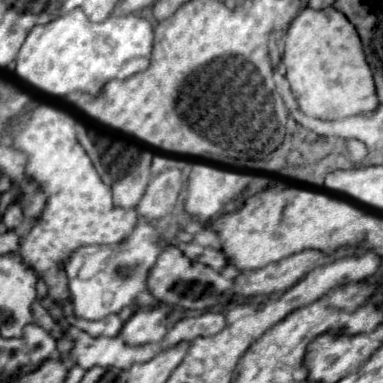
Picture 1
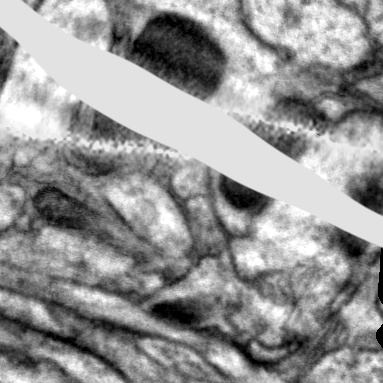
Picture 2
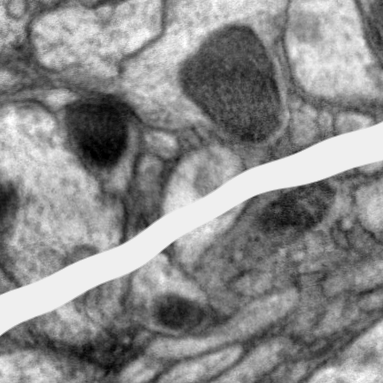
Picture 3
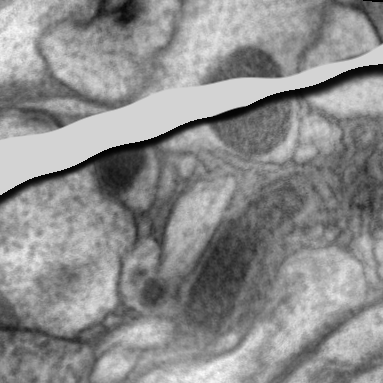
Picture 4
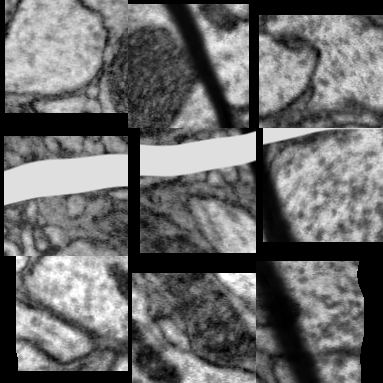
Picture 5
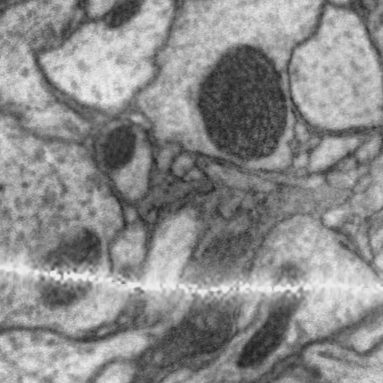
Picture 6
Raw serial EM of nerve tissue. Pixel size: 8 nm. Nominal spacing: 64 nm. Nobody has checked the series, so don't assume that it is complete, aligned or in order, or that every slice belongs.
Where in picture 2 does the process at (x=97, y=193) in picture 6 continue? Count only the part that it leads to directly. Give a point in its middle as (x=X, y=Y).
(x=295, y=232)

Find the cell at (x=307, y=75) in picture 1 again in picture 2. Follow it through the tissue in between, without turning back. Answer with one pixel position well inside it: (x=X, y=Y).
(x=44, y=82)

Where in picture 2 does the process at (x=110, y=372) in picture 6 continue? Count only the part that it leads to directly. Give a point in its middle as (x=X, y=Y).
(x=229, y=359)

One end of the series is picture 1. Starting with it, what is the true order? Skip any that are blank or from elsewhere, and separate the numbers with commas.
1, 2, 3, 4, 5, 6

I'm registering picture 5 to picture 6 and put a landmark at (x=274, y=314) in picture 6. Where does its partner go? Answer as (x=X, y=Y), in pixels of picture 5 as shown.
(x=141, y=337)

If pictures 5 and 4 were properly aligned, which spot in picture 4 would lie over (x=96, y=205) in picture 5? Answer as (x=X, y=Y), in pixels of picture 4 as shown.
(x=304, y=183)

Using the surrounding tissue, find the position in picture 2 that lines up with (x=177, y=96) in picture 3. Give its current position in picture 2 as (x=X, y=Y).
(x=219, y=93)

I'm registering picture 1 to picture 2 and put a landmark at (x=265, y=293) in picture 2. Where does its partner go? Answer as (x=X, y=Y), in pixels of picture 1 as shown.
(x=102, y=266)

